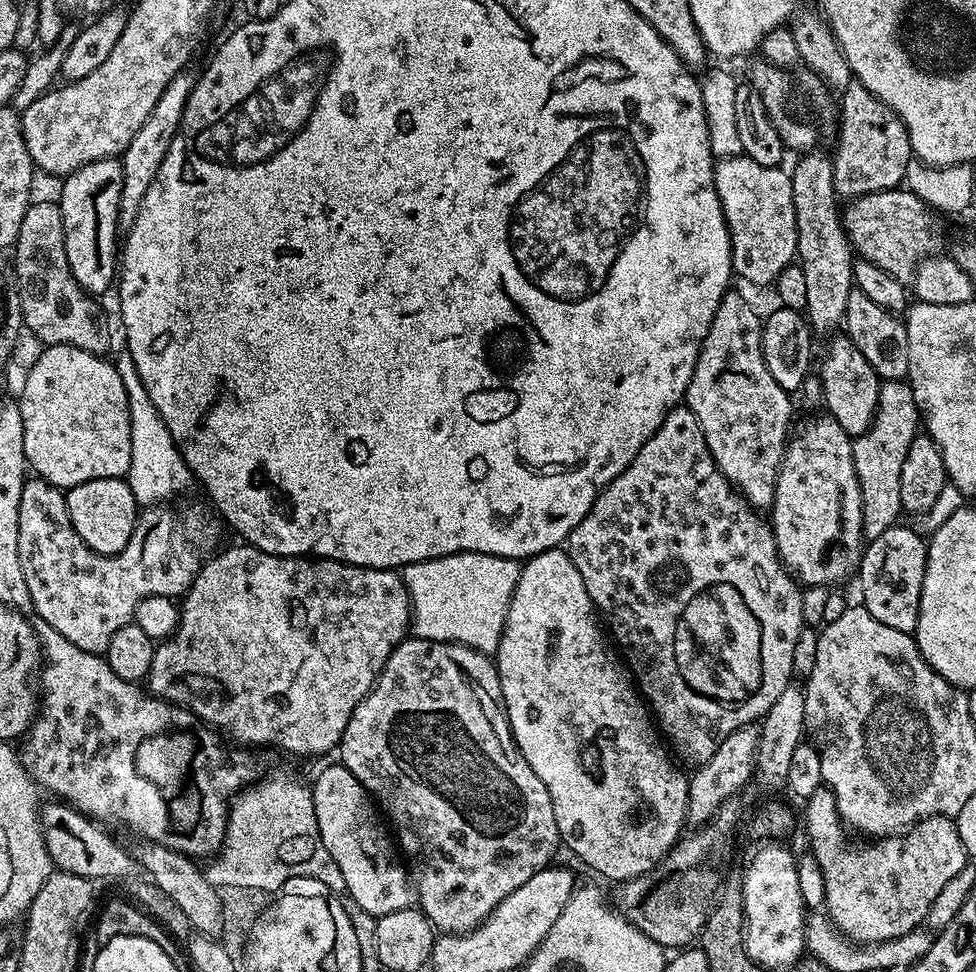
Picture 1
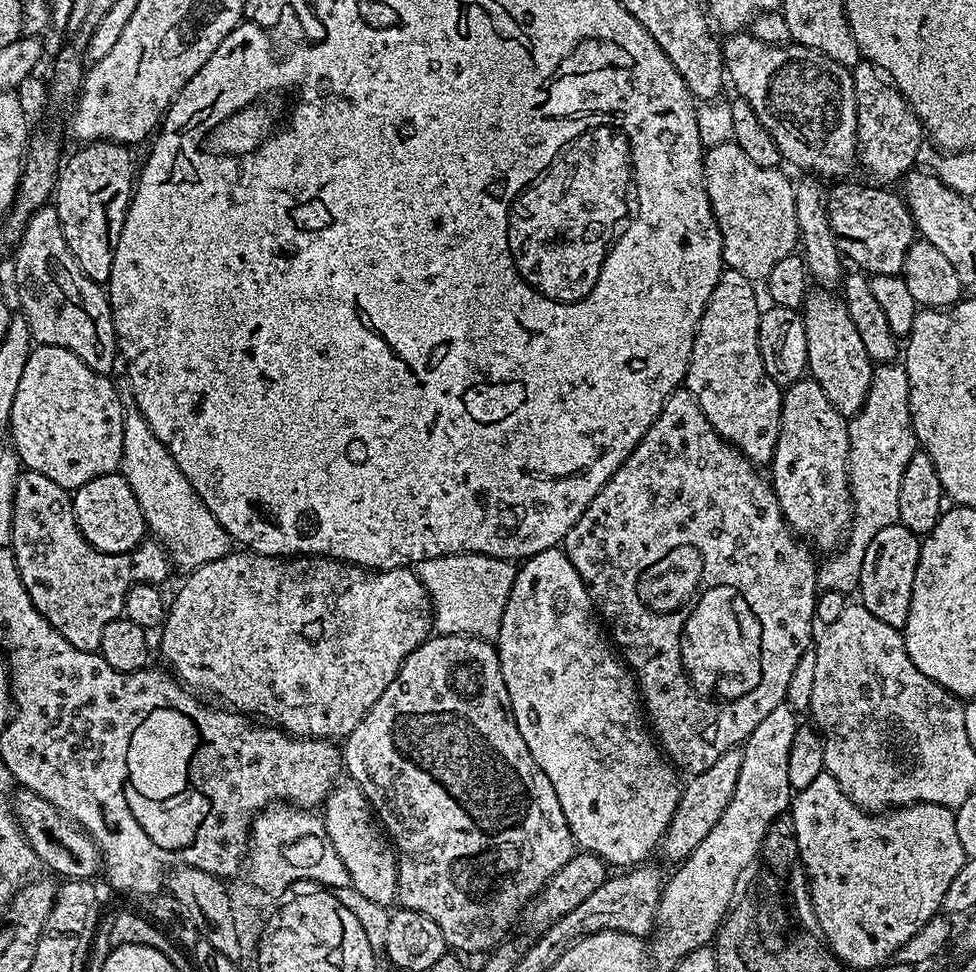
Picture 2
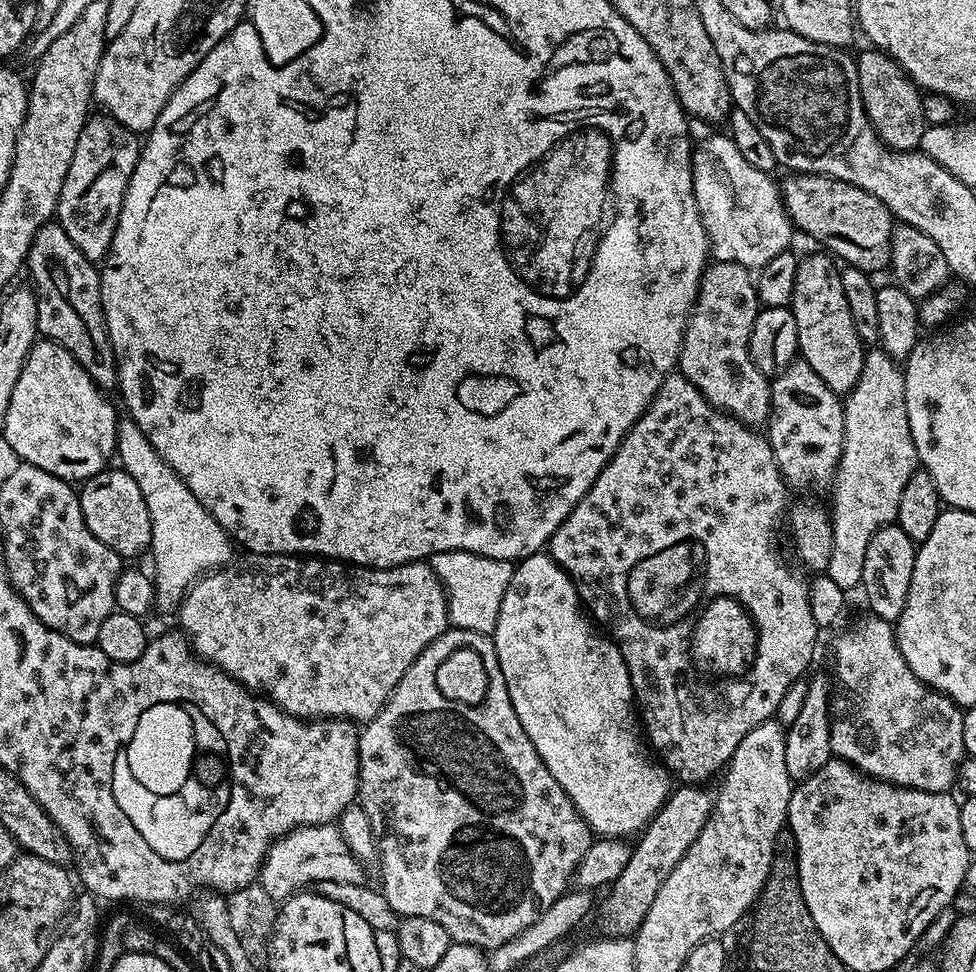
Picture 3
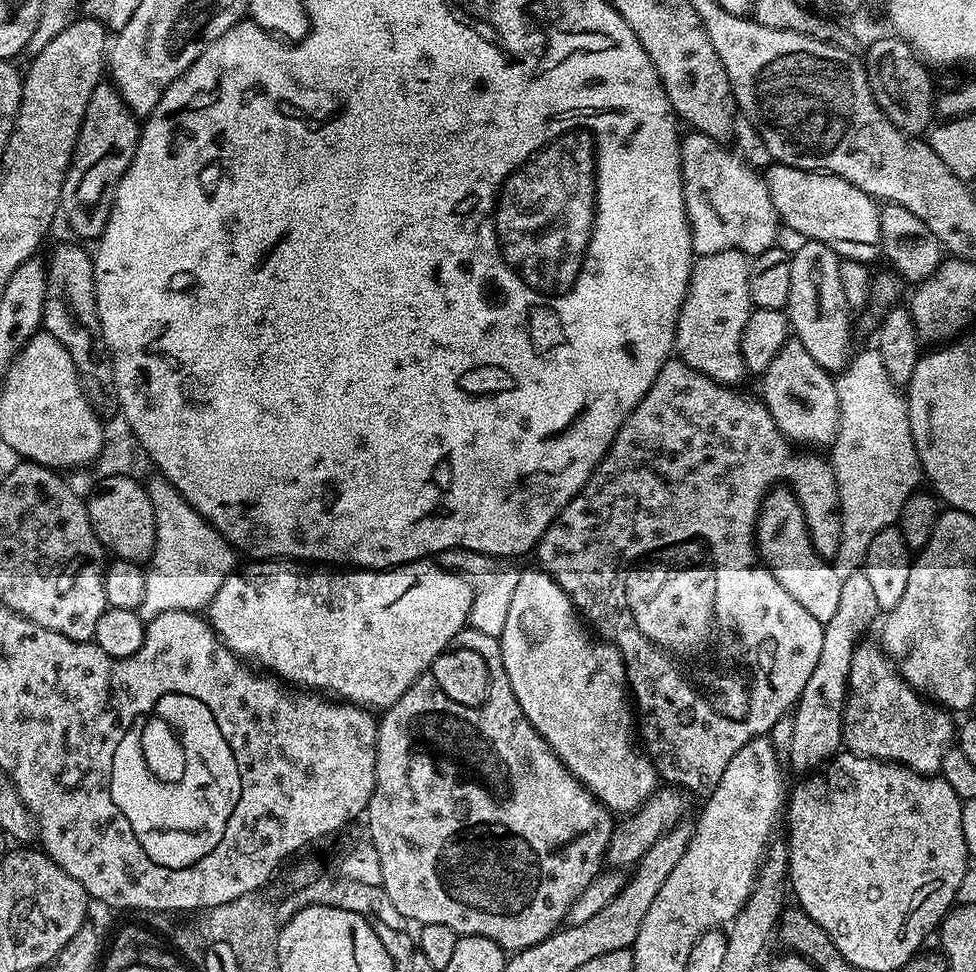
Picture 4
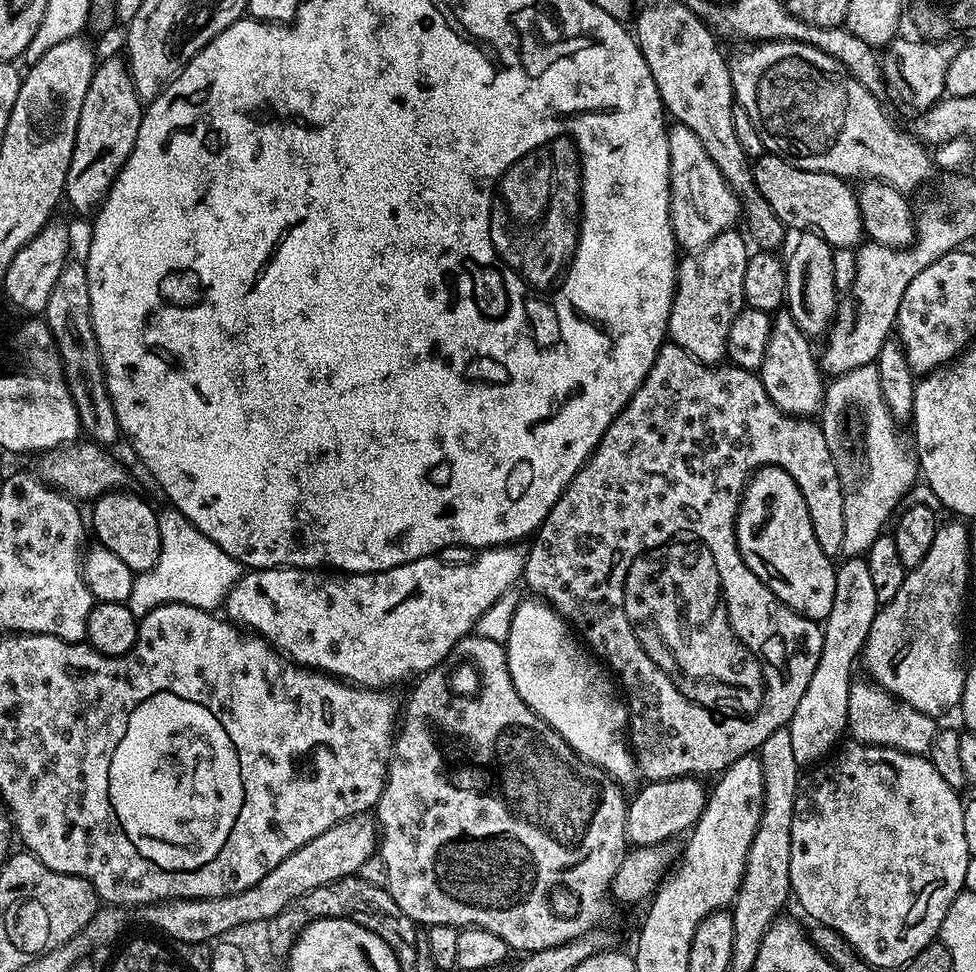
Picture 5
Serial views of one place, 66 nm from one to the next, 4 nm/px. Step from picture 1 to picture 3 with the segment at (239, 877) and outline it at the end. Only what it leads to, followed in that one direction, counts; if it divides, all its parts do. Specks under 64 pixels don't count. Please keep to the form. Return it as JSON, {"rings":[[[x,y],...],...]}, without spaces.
{"rings":[[[335,823],[315,824],[305,828],[295,828],[281,836],[269,846],[264,856],[264,865],[260,868],[258,883],[278,902],[289,896],[315,886],[318,882],[346,882],[359,884],[365,878],[361,861],[348,849]]]}

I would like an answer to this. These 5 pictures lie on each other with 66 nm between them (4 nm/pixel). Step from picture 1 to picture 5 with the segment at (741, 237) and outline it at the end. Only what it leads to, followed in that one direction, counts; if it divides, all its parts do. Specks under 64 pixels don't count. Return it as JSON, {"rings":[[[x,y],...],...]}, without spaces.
{"rings":[[[673,123],[668,129],[670,142],[670,218],[676,243],[685,253],[698,252],[718,234],[735,229],[742,216],[740,200],[730,190],[726,178],[698,142],[698,134],[684,124]]]}

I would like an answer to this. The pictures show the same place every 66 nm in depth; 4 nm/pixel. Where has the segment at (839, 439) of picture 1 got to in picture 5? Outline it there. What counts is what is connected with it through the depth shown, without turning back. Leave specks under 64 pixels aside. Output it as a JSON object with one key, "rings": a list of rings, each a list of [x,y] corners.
{"rings":[[[780,310],[772,316],[770,342],[766,342],[766,358],[762,358],[759,370],[762,386],[766,386],[766,394],[788,416],[812,418],[821,411],[824,405],[826,376],[822,371],[817,353],[812,353],[813,341],[794,322],[794,318],[786,310]]]}

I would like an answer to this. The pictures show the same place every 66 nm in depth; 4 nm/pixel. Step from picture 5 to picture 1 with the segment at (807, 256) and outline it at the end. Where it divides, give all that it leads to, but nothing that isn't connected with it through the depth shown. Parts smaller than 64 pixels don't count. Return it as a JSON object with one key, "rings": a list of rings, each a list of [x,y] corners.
{"rings":[[[836,334],[828,341],[830,342],[824,352],[824,361],[818,369],[821,388],[824,391],[822,404],[827,415],[836,419],[838,426],[842,426],[842,430],[846,430],[848,436],[855,438],[867,431],[875,420],[882,381],[874,366],[866,362],[862,350],[854,346],[854,342],[848,335]]]}

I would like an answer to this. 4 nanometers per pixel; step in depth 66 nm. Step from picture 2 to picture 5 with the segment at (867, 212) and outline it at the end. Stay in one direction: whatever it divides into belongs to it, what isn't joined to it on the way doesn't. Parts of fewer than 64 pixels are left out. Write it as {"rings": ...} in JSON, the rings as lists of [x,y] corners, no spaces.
{"rings":[[[771,154],[755,157],[752,173],[762,198],[770,202],[770,210],[778,214],[785,229],[819,232],[833,248],[855,249],[861,243],[865,235],[864,222],[860,217],[856,192],[848,185],[851,183],[847,179],[825,172],[802,170],[788,160]]]}

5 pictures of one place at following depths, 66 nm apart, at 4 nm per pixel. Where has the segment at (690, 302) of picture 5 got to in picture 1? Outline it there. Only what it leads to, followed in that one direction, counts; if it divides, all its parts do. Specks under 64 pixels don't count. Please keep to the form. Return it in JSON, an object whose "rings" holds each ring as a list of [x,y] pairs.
{"rings":[[[729,290],[725,292],[722,302],[718,306],[718,310],[714,314],[714,322],[710,322],[710,330],[706,334],[706,338],[702,342],[702,350],[698,354],[698,362],[694,366],[694,374],[690,378],[690,386],[686,393],[686,406],[696,415],[706,446],[710,450],[714,462],[720,467],[720,472],[732,483],[733,488],[757,510],[771,509],[772,499],[774,498],[774,490],[778,482],[778,474],[780,473],[780,463],[784,458],[784,449],[788,446],[790,439],[790,429],[792,424],[792,400],[793,397],[786,390],[782,390],[782,386],[778,386],[778,382],[774,382],[770,370],[766,370],[766,362],[762,354],[762,334],[764,333],[764,321],[761,313],[756,313],[756,308],[743,296],[740,292]]]}

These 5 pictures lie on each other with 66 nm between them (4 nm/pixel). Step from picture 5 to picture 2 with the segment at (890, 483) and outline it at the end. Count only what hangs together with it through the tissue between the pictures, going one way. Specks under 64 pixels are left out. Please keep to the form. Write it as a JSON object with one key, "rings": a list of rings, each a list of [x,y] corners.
{"rings":[[[903,363],[877,365],[871,388],[858,415],[848,423],[848,481],[852,496],[852,523],[834,560],[820,566],[816,585],[819,591],[843,592],[850,596],[859,589],[862,561],[870,541],[885,526],[899,523],[902,474],[918,450],[909,410],[909,379]]]}

